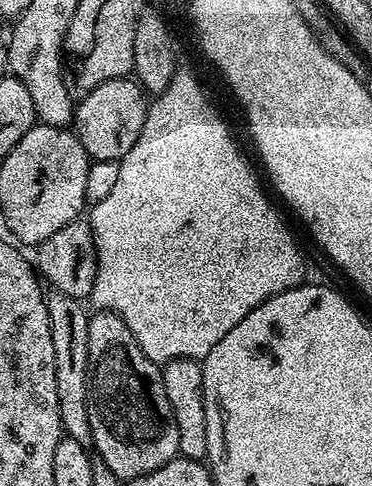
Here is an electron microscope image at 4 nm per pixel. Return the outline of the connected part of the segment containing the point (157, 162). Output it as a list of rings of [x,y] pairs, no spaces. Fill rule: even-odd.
[[[184,73],[174,75],[165,86],[164,93],[156,96],[148,104],[139,141],[131,145],[131,149],[121,158],[119,164],[119,179],[111,193],[94,202],[87,215],[87,222],[93,228],[93,240],[97,246],[97,272],[91,303],[94,303],[94,308],[114,311],[116,315],[123,317],[123,321],[139,341],[143,353],[147,353],[152,363],[158,365],[168,363],[171,360],[171,351],[183,351],[183,359],[204,360],[205,343],[217,343],[218,339],[227,337],[227,333],[231,333],[231,329],[235,329],[235,325],[239,325],[239,321],[243,321],[243,317],[247,317],[251,309],[255,309],[271,296],[278,295],[280,291],[289,291],[306,282],[305,259],[301,256],[301,251],[297,248],[284,217],[273,208],[272,201],[265,196],[256,173],[241,156],[228,125],[221,120],[220,113],[209,104],[209,99],[195,76]]]

